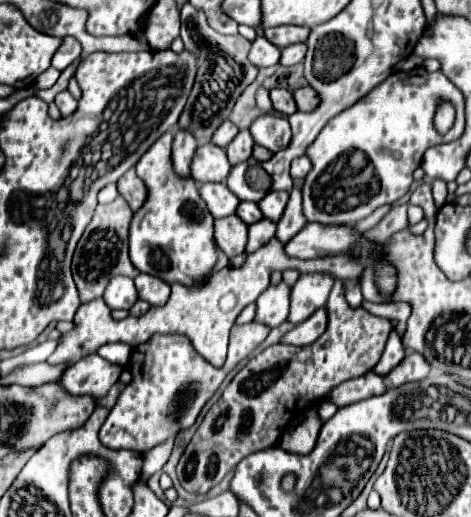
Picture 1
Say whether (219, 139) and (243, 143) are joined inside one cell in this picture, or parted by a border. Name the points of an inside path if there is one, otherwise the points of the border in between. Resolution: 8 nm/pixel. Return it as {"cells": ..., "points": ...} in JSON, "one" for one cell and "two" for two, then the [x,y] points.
{"cells":"two","points":[[226,149],[232,143],[232,140],[234,140],[234,138],[236,138],[236,136],[241,131]]}

